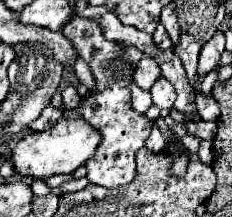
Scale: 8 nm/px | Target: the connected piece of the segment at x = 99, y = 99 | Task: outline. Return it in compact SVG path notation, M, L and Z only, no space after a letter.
M77 17L71 19L63 35L73 43L73 45L83 45L85 47L85 63L91 67L91 73L95 75L95 89L91 91L91 97L85 101L85 113L81 119L85 119L89 125L93 125L101 133L101 143L93 157L85 163L87 167L87 179L95 185L103 187L121 187L133 181L135 177L135 153L145 145L153 123L133 111L131 107L131 91L129 85L133 83L133 73L137 69L137 63L143 59L143 51L137 47L127 47L119 45L115 41L107 41L103 35L103 29L99 23Z

